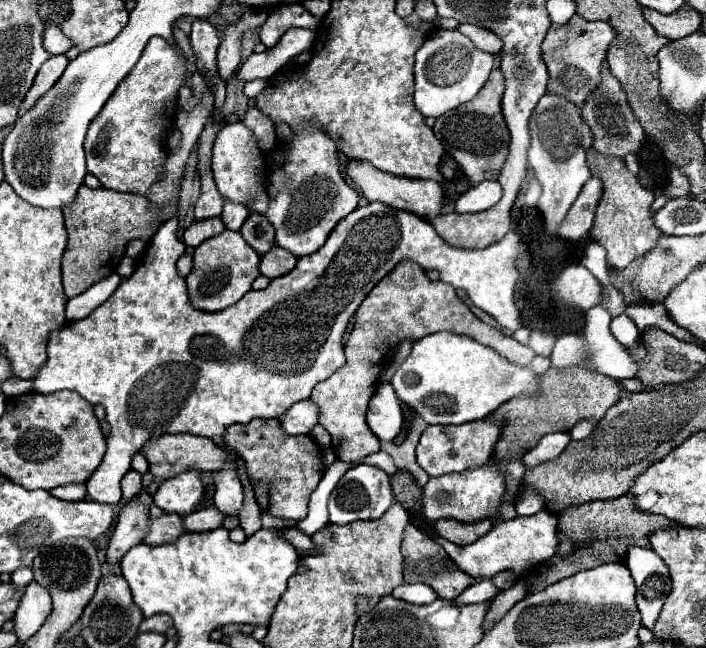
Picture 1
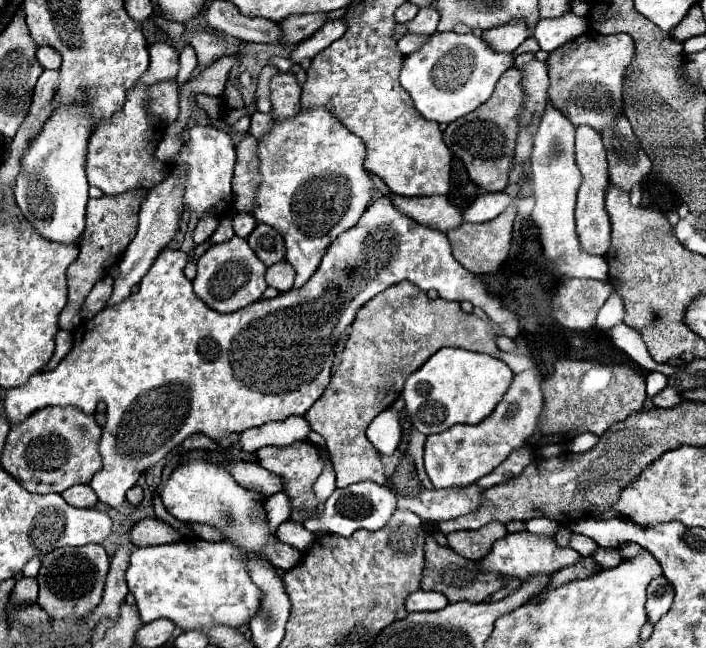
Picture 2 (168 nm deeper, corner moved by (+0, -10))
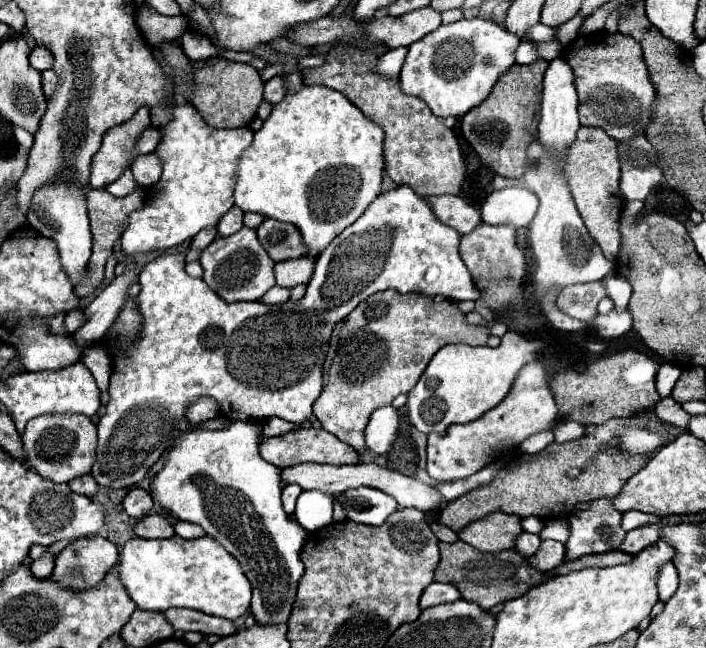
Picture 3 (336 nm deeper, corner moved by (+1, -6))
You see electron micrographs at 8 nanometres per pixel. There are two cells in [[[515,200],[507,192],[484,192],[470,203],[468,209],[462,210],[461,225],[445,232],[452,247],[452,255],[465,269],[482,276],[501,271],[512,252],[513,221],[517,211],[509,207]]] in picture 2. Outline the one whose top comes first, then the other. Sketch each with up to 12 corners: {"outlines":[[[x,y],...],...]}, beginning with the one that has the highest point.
{"outlines":[[[484,192],[462,210],[463,222],[486,223],[515,200]],[[515,207],[445,232],[452,255],[482,276],[512,252]]]}

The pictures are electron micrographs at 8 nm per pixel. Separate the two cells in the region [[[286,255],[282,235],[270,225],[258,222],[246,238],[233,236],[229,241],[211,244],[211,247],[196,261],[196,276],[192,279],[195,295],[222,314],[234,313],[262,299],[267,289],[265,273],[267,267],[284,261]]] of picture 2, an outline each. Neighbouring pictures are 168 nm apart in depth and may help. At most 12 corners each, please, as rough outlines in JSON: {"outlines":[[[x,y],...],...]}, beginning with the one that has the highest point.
{"outlines":[[[258,222],[246,241],[267,267],[285,259],[282,235]],[[246,238],[211,244],[192,285],[211,310],[262,299],[267,266]]]}

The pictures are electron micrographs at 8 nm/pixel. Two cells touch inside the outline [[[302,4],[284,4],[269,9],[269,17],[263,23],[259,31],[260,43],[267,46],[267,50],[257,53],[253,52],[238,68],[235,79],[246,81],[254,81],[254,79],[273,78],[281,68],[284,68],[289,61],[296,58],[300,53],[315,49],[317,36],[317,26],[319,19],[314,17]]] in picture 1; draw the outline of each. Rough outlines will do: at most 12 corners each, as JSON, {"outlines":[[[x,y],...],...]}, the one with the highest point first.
{"outlines":[[[302,4],[269,9],[260,43],[273,47],[292,28],[317,28]],[[292,28],[266,51],[253,52],[235,79],[273,78],[315,49],[317,28]]]}

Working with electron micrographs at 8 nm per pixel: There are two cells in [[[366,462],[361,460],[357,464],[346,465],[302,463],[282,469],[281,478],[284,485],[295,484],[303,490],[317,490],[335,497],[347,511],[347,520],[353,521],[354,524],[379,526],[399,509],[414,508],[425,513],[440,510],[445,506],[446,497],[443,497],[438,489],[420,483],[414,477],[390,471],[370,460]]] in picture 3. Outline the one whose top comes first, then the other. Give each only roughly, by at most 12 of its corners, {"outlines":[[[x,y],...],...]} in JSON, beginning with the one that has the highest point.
{"outlines":[[[366,460],[302,463],[281,471],[283,484],[337,497],[373,487],[399,509],[440,510],[438,489]],[[373,487],[346,490],[335,500],[354,524],[383,525],[399,510]]]}

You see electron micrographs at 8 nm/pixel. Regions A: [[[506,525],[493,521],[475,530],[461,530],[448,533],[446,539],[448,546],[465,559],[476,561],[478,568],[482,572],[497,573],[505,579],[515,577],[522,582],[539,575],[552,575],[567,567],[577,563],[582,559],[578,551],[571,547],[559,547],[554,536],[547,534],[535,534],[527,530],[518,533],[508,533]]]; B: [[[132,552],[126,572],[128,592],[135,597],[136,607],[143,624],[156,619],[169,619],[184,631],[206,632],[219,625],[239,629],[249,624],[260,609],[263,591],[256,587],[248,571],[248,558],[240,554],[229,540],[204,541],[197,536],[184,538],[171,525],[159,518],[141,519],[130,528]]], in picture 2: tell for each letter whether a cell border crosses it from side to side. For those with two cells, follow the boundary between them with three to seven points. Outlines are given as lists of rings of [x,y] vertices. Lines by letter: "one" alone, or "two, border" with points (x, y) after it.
A: two, border (508, 533), (499, 538), (477, 562)
B: two, border (182, 539), (165, 544), (132, 546)

